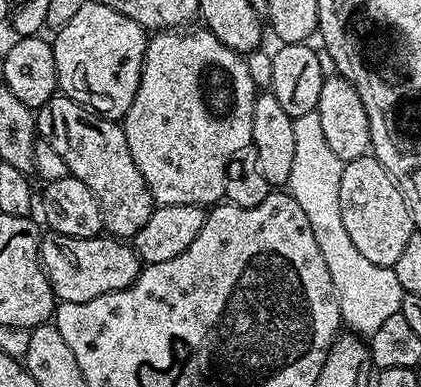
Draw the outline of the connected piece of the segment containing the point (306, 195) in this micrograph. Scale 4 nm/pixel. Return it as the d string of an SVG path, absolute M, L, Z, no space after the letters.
M303 113L303 117L294 119L293 124L295 158L287 190L295 197L295 201L299 201L307 221L311 221L311 233L315 233L319 253L323 253L323 261L327 261L327 269L335 285L344 326L348 328L357 325L357 331L365 329L365 337L369 337L369 329L379 329L387 317L400 312L405 290L399 285L399 277L395 277L392 267L375 265L375 261L359 253L347 228L343 226L343 213L339 209L339 181L343 181L345 164L339 157L335 157L329 147L323 134L323 125L319 121L319 113Z

